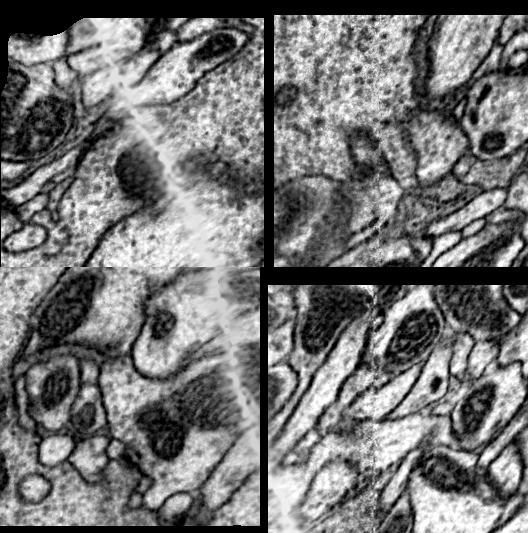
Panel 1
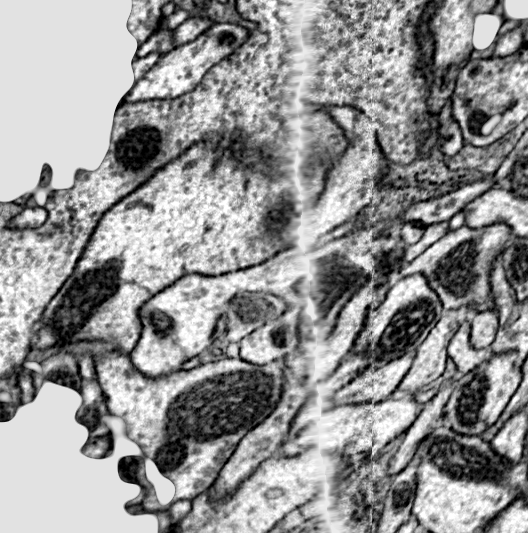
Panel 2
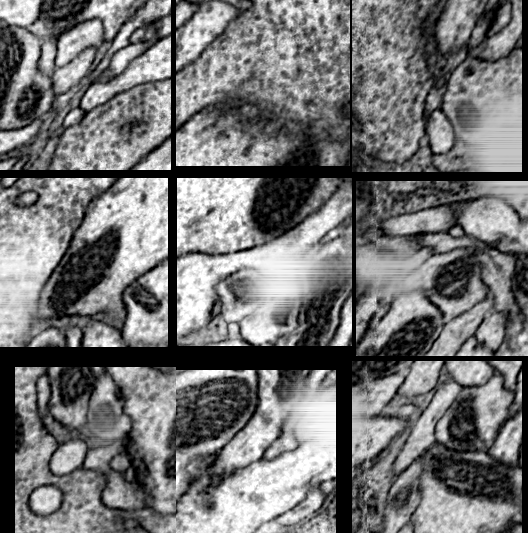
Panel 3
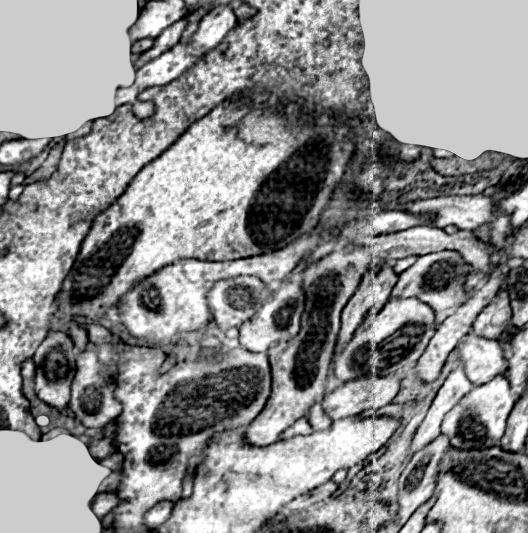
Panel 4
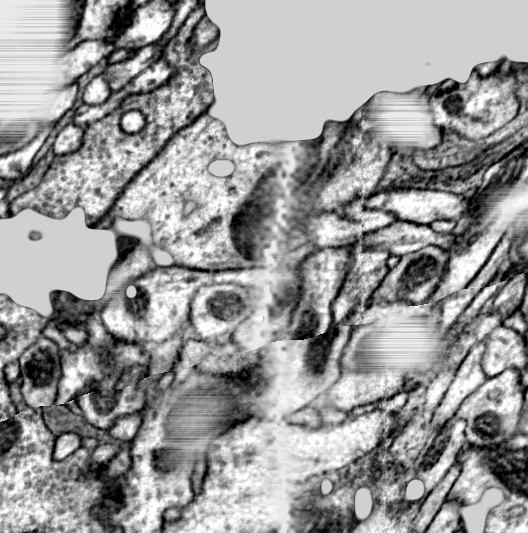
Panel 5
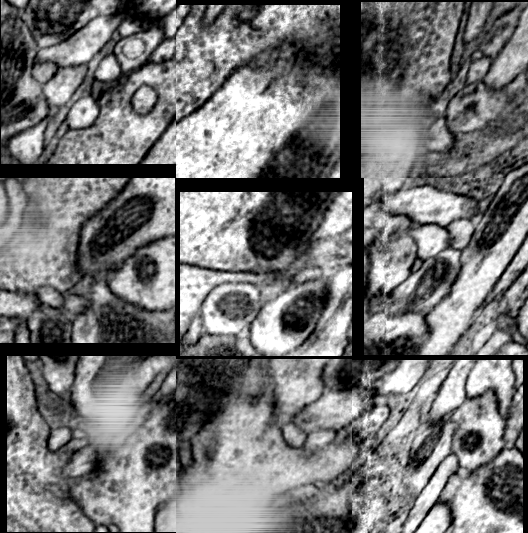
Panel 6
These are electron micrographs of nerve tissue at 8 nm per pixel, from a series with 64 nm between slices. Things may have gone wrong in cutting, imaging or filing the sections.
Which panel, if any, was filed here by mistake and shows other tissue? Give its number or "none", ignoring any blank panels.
none

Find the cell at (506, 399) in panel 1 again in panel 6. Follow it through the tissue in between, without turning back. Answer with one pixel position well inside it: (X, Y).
(479, 439)

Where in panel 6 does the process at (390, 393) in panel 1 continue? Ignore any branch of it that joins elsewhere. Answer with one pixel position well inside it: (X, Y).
(336, 410)

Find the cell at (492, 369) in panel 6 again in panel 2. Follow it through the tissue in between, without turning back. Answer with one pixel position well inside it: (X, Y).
(460, 350)

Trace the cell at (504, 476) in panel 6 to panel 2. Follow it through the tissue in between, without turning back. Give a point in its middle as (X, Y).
(462, 484)

